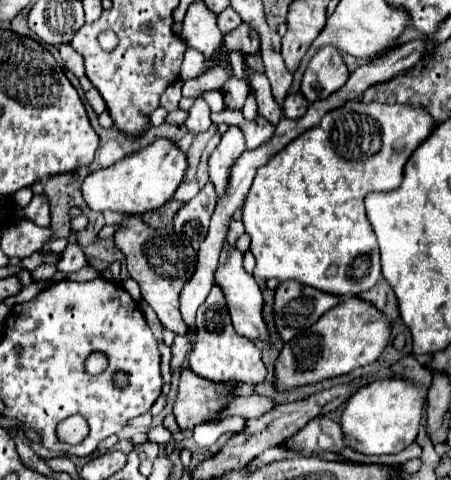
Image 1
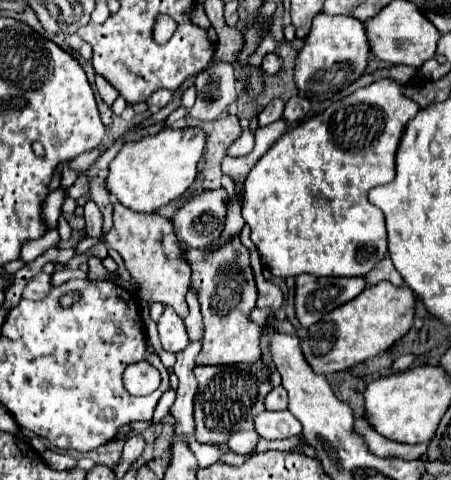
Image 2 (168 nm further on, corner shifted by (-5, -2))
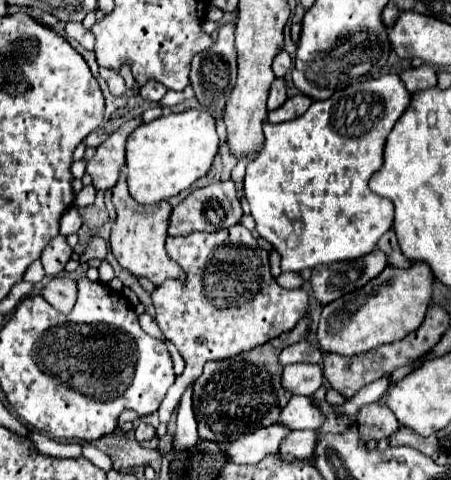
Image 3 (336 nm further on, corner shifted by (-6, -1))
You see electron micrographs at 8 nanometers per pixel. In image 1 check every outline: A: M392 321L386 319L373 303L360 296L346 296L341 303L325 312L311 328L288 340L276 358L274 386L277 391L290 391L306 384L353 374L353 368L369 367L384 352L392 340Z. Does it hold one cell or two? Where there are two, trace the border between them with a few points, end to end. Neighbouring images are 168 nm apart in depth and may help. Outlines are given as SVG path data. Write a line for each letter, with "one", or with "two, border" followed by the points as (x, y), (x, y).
A: one

